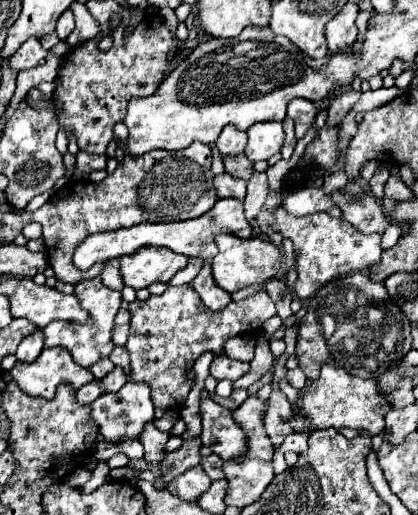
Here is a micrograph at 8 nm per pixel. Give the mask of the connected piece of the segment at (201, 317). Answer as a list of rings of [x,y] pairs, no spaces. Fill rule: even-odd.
[[[184,284],[184,286],[170,286],[164,294],[160,296],[150,296],[148,300],[140,302],[132,302],[130,304],[130,336],[128,336],[128,342],[126,342],[126,348],[130,352],[130,374],[136,382],[144,382],[150,386],[152,390],[152,402],[156,408],[168,408],[168,410],[174,410],[174,408],[180,408],[190,392],[190,382],[186,382],[186,366],[192,366],[194,360],[202,354],[202,352],[216,352],[216,354],[222,354],[222,346],[224,342],[230,338],[230,336],[238,336],[238,334],[254,334],[262,322],[270,316],[276,314],[276,308],[274,308],[274,302],[270,300],[270,296],[266,292],[256,292],[254,296],[246,298],[246,300],[240,300],[240,302],[230,302],[226,308],[222,310],[208,310],[204,308],[202,300],[198,298],[198,294],[194,292],[192,286]]]

